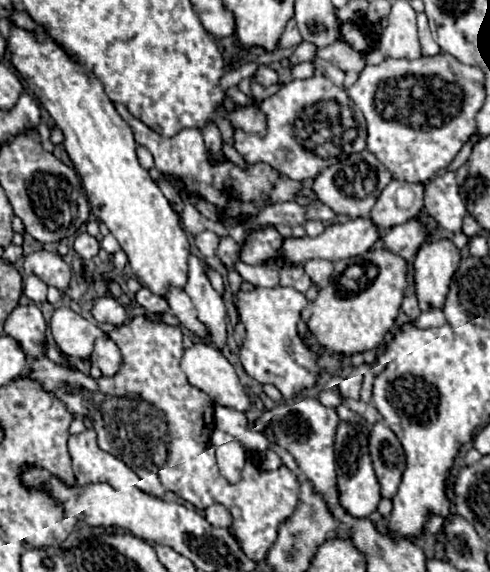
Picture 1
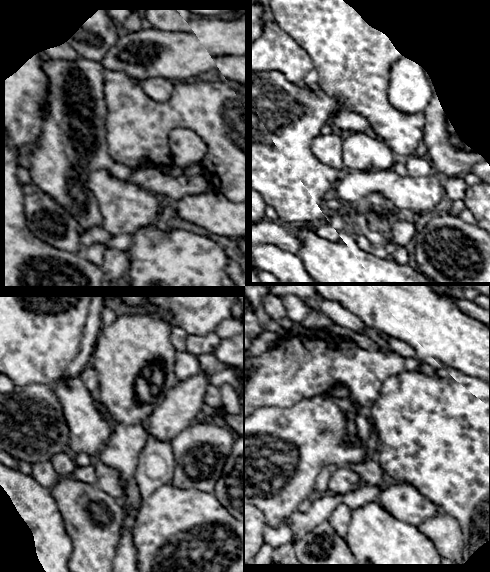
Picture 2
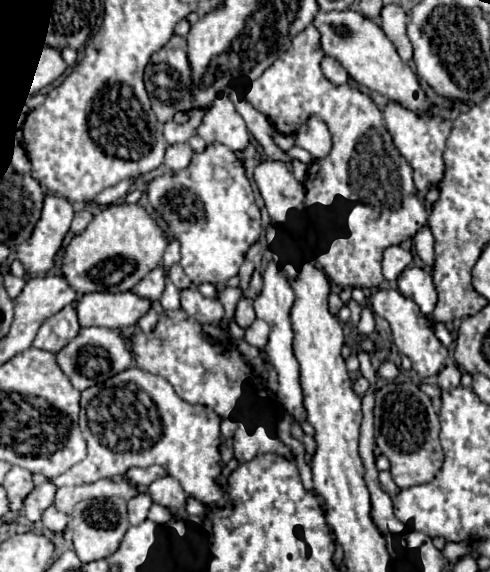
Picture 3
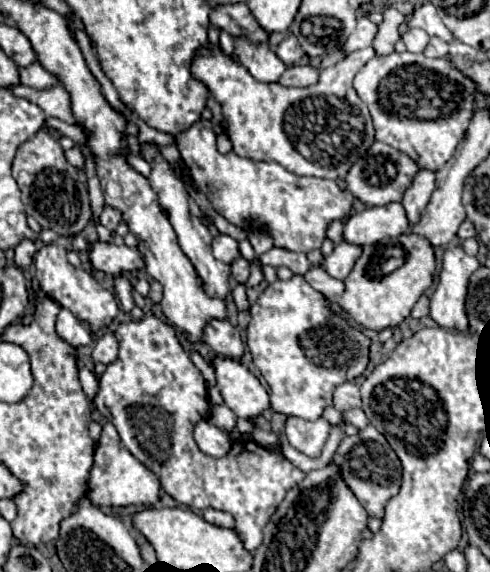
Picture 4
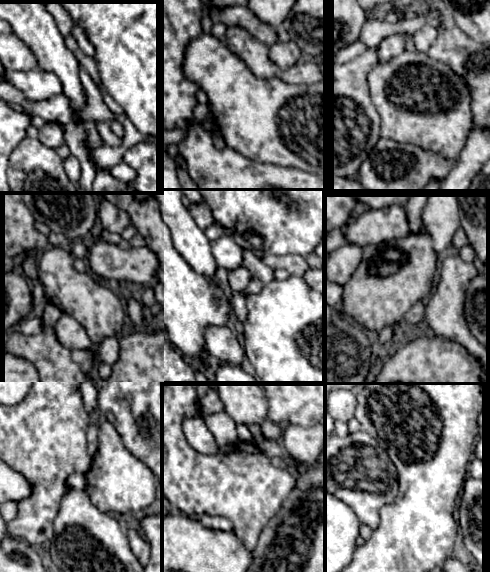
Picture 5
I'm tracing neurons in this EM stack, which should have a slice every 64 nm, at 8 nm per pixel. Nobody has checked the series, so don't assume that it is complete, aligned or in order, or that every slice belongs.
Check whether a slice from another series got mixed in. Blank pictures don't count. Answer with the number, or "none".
none

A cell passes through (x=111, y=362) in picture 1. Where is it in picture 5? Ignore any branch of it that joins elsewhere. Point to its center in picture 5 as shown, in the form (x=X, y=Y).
(x=109, y=352)

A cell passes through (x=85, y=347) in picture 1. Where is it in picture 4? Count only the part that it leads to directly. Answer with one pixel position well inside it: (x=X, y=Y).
(x=75, y=333)

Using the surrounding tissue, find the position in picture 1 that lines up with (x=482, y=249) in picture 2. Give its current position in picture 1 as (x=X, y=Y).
(x=23, y=188)

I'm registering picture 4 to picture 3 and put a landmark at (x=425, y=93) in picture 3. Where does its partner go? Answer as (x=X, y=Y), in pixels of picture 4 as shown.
(x=122, y=520)

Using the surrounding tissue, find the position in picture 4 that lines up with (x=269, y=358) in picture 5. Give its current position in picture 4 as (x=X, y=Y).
(x=275, y=359)

